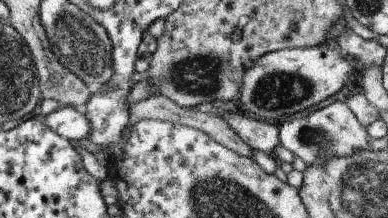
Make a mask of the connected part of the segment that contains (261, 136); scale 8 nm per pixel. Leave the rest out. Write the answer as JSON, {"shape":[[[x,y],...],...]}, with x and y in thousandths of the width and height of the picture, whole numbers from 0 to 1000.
{"shape":[[[619,505],[611,518],[580,518],[575,541],[588,573],[655,693],[680,697],[709,716],[704,693],[724,665],[719,587],[680,555],[649,550],[626,532]]]}

